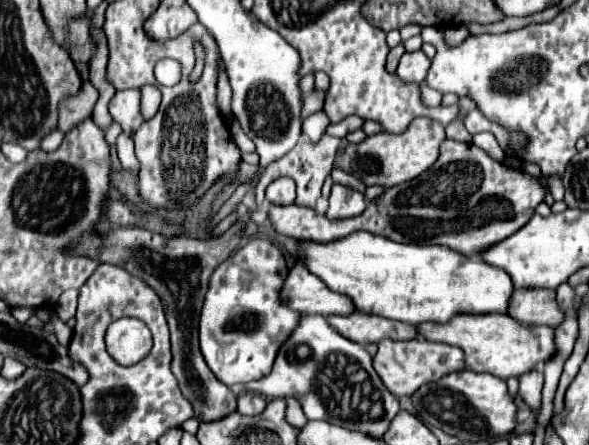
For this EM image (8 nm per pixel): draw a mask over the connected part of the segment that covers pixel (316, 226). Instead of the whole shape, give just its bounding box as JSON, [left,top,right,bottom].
[269,140,545,258]

